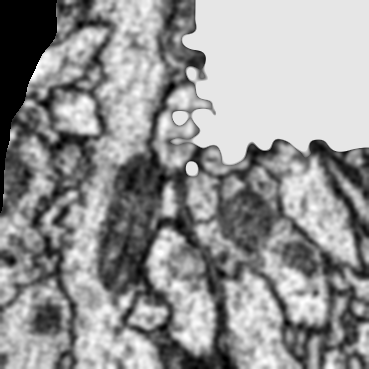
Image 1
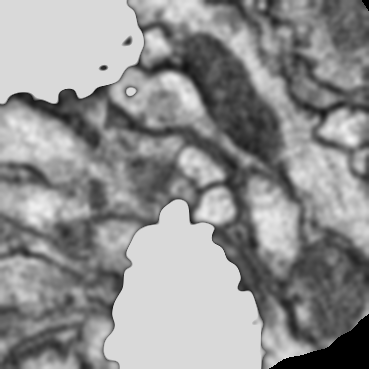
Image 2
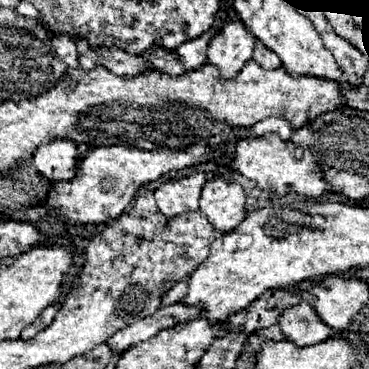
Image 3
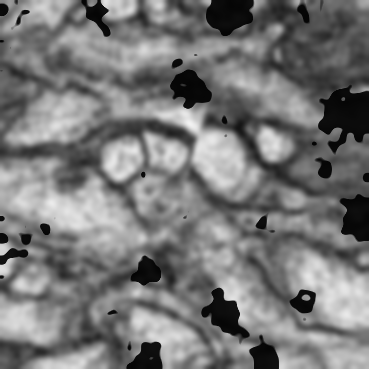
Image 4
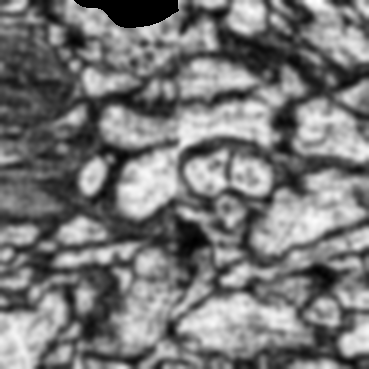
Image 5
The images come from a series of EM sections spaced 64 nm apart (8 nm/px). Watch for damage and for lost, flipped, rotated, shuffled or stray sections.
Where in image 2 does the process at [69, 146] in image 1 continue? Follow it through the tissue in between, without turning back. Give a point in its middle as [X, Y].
[303, 89]

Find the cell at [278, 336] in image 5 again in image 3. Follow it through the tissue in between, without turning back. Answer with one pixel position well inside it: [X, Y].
[161, 365]

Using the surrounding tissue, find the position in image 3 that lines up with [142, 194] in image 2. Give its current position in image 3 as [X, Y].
[169, 254]

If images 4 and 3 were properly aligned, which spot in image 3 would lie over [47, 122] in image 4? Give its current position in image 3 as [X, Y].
[298, 170]

